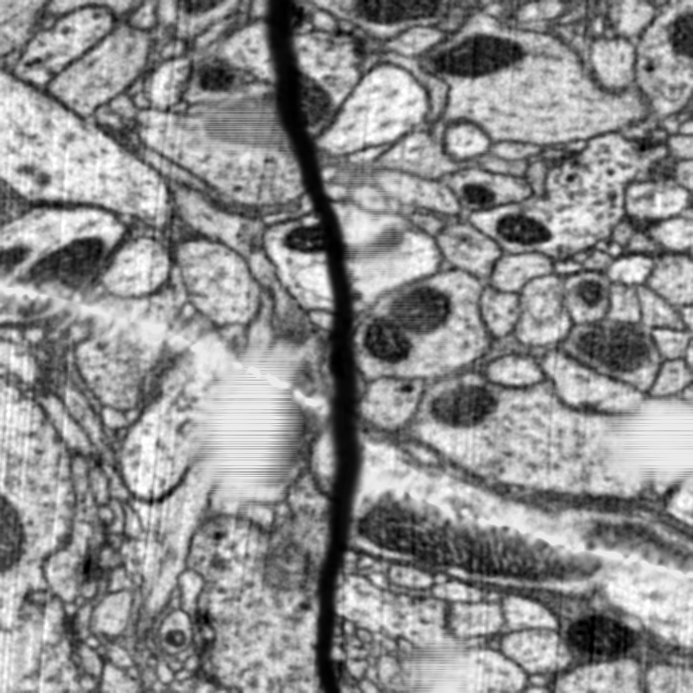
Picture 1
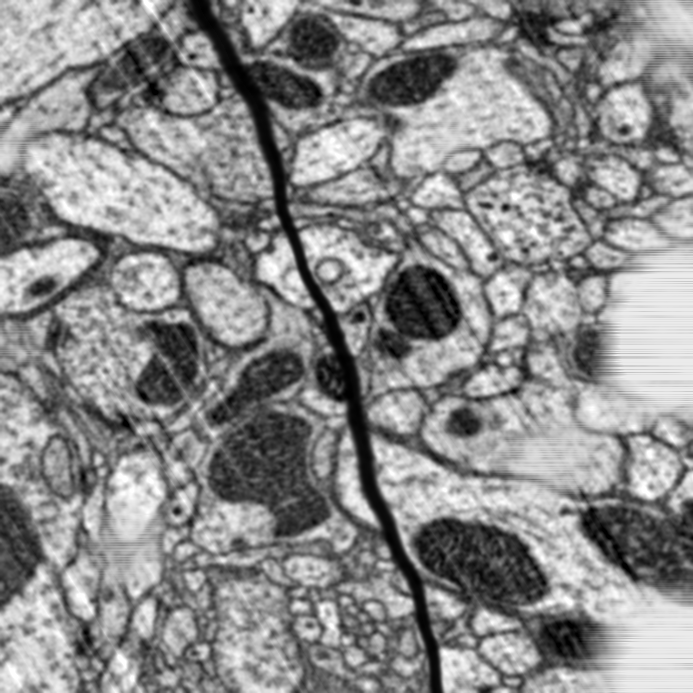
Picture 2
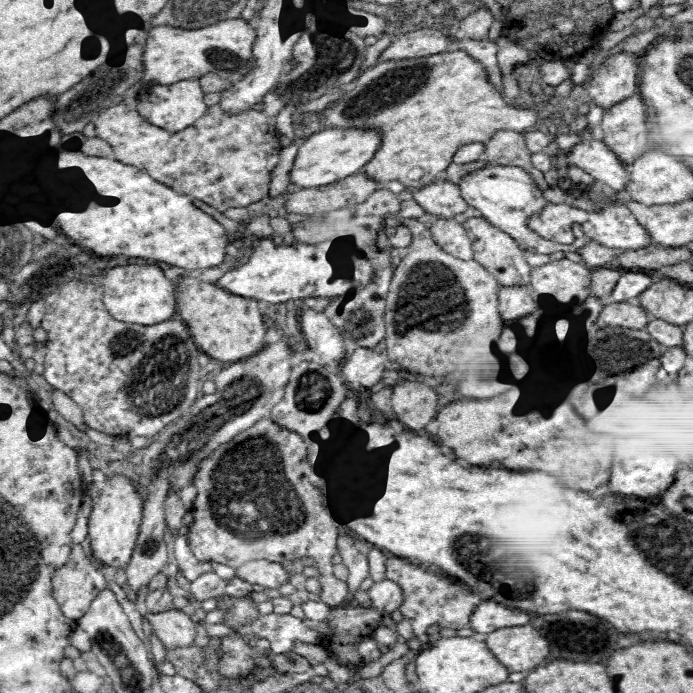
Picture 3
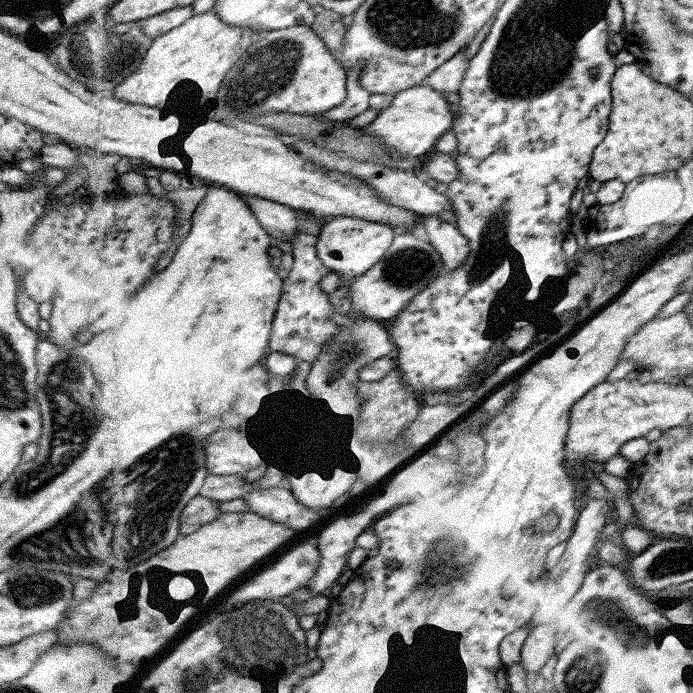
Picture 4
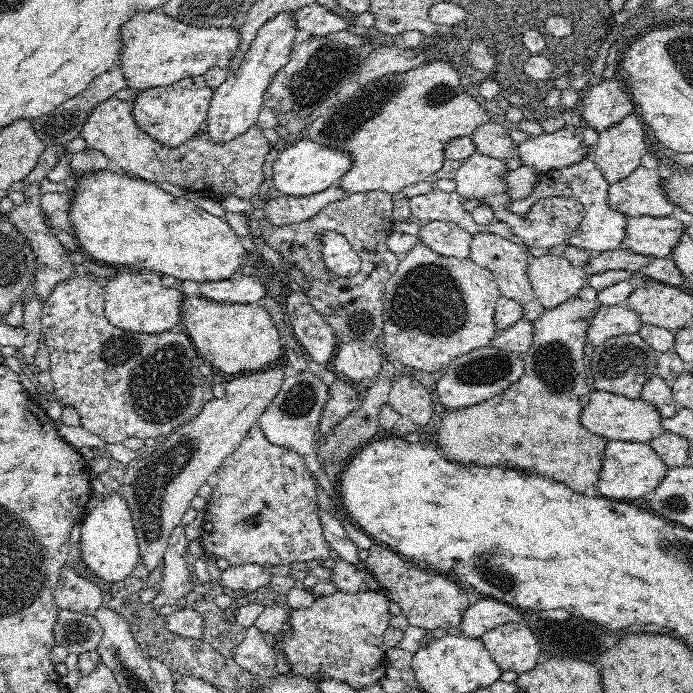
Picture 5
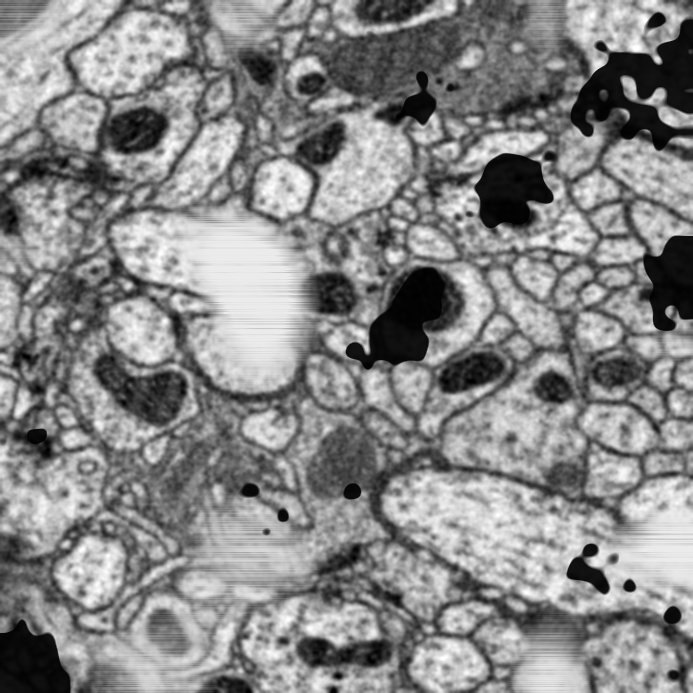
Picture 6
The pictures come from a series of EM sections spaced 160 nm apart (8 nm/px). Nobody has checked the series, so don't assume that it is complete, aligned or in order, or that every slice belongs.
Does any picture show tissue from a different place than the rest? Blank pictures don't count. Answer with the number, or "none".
4

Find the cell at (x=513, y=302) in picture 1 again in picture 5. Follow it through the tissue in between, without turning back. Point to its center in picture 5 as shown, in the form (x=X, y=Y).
(x=518, y=339)

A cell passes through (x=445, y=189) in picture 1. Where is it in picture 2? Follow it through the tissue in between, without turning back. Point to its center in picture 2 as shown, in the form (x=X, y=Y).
(x=486, y=259)

